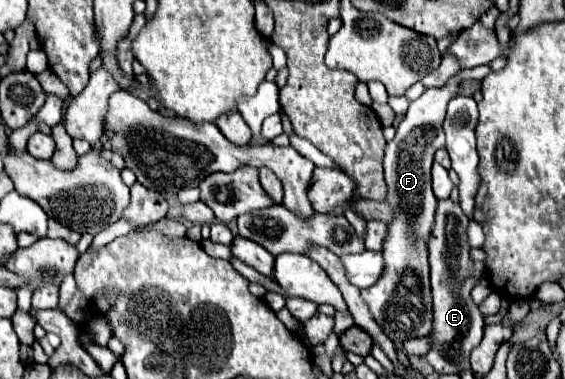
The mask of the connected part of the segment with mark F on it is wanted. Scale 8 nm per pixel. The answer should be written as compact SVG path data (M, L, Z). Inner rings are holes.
M450 77L444 87L426 89L424 95L410 103L408 113L396 127L396 137L386 145L384 175L388 185L386 201L394 209L394 221L388 223L388 235L384 241L386 271L382 279L362 289L362 297L368 303L380 329L394 341L404 343L406 339L426 337L432 331L432 293L430 293L430 267L426 241L434 227L436 203L430 181L430 167L436 149L444 147L444 115L446 105L460 93L460 79Z

